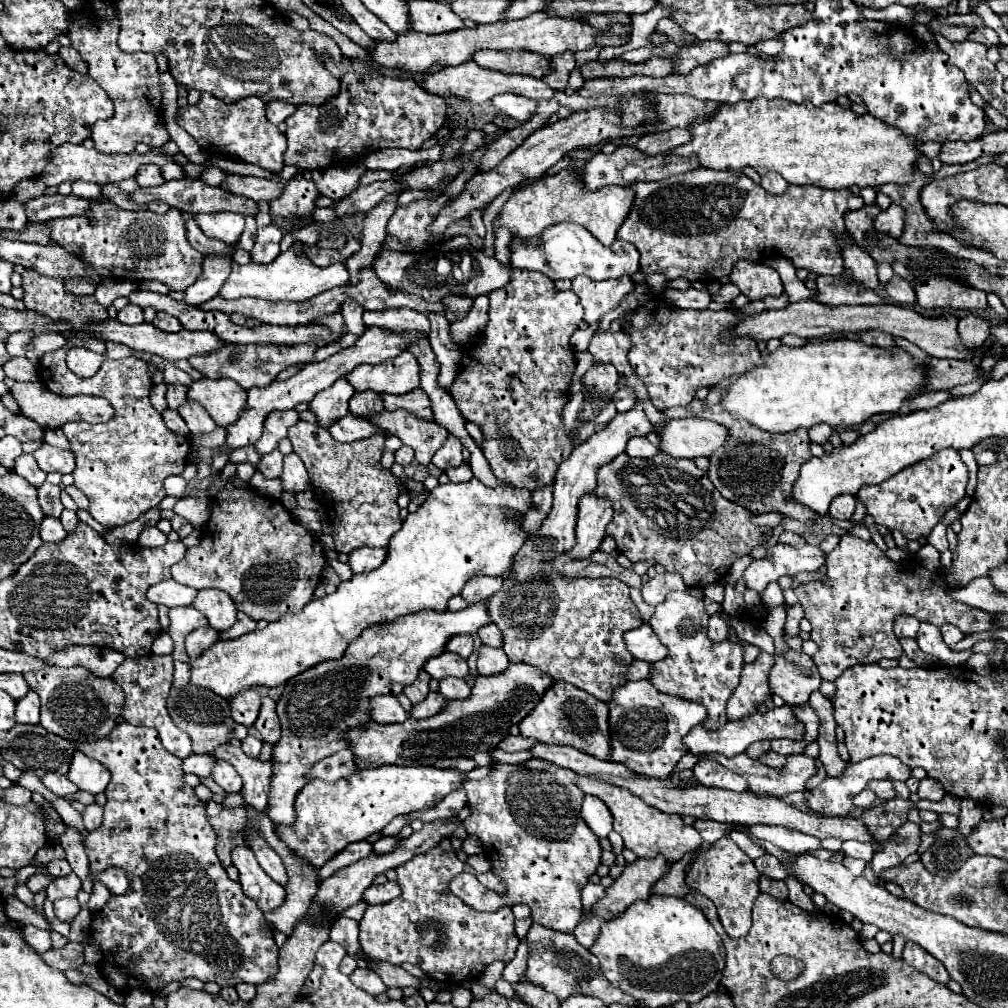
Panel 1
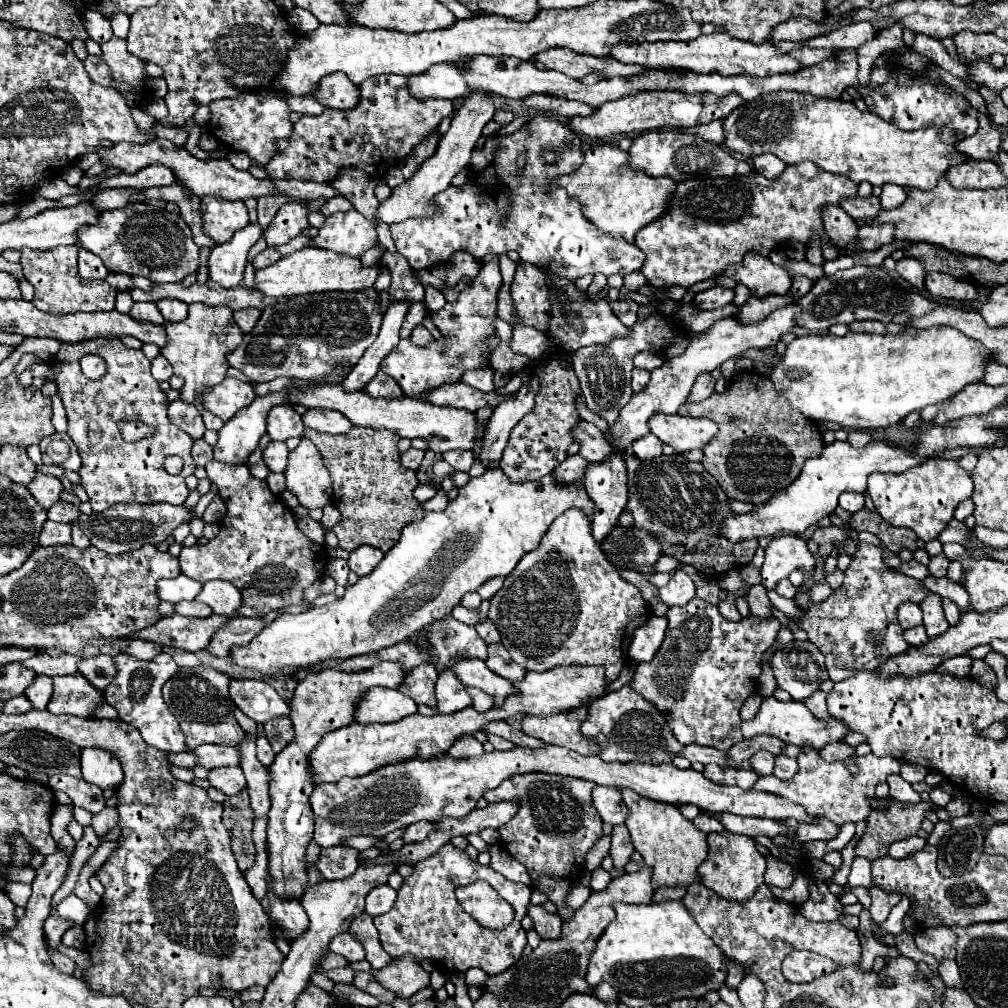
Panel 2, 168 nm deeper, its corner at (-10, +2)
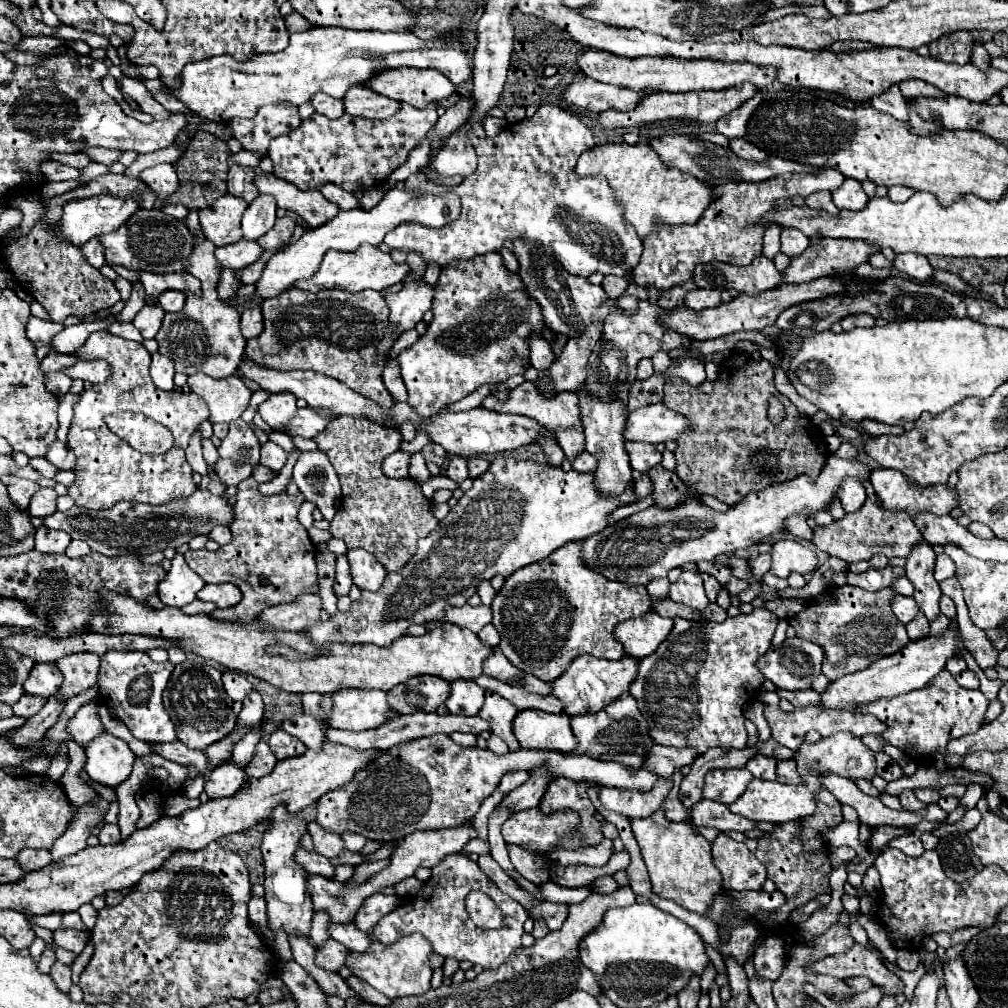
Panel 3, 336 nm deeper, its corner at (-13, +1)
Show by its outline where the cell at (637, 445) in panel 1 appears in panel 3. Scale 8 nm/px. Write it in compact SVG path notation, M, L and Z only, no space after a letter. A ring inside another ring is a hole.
M628 441L626 449L630 453L630 467L634 469L634 473L646 473L662 461L662 453L652 443Z

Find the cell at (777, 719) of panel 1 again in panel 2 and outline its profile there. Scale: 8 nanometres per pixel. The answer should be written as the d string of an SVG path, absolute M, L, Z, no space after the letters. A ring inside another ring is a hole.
M769 696L769 698L763 698L761 702L761 708L757 712L757 716L749 722L741 722L741 732L745 738L753 738L755 734L769 734L769 736L775 736L779 740L783 740L785 744L813 744L817 750L821 750L825 744L829 742L839 742L847 736L849 728L845 722L837 720L837 718L829 718L829 720L819 720L815 718L807 706L803 706L801 702L779 702L777 698Z

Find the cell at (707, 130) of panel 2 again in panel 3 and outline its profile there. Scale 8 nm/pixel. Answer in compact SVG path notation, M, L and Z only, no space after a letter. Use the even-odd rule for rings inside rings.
M754 95L750 101L746 101L740 109L736 109L734 113L726 115L722 121L716 123L716 133L722 133L728 139L736 139L736 137L744 137L746 135L746 123L750 119L750 115L754 113L754 109L758 107L758 103L762 101L762 95Z

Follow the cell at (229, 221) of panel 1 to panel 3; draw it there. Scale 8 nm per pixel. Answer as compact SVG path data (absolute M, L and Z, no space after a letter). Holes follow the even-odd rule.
M226 194L218 197L210 207L200 209L200 225L204 237L212 241L216 247L224 247L240 241L242 239L240 219L246 207L248 203L244 199Z

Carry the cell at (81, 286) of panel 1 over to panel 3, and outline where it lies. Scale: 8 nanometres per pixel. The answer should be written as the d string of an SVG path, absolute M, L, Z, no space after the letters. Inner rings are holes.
M94 237L94 239L90 239L90 241L86 241L82 247L82 253L84 253L84 257L86 257L86 261L92 265L92 267L96 267L96 269L100 269L106 261L104 261L104 251L102 251L102 245L100 245L100 241Z

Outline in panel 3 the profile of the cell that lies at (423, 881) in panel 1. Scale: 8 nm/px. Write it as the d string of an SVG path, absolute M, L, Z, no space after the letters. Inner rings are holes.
M454 853L442 859L442 863L434 865L432 875L428 881L422 883L422 889L404 905L396 907L392 913L384 915L372 929L372 935L382 945L390 945L398 941L400 937L420 933L424 935L432 951L442 957L452 957L456 961L470 961L472 965L480 965L484 969L498 969L510 953L514 953L522 943L520 937L524 935L524 921L528 919L528 913L522 909L520 903L510 899L506 893L498 891L490 879L486 879L484 871L478 867L478 863L470 861L464 853ZM470 891L482 891L490 893L490 897L496 901L496 905L504 913L504 927L496 931L484 931L478 929L472 919L468 917L468 911L464 907L464 899Z

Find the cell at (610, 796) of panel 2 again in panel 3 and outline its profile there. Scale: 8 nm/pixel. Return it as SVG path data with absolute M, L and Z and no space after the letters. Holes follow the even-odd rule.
M660 777L654 789L646 793L602 787L598 797L608 811L620 813L624 817L648 817L662 805L662 799L666 799L670 789L672 789L672 779Z

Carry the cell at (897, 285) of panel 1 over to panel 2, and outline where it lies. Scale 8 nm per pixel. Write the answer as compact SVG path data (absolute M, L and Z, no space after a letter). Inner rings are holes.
M903 256L899 262L897 262L897 268L895 268L911 286L915 288L923 288L925 284L925 268L923 268L923 262L919 262L917 258L911 258L911 256Z

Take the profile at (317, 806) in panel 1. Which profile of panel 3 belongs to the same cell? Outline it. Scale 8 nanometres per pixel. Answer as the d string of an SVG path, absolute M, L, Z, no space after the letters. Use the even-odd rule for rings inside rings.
M432 735L402 745L402 757L394 749L382 753L368 767L360 769L352 783L334 789L318 799L316 821L332 833L360 833L372 841L400 841L402 837L426 829L458 827L472 821L482 801L492 795L500 779L508 771L532 771L546 767L556 777L572 781L592 781L604 787L650 791L658 781L658 773L646 767L634 769L624 763L590 759L586 755L562 751L518 749L506 755L494 755L480 747L460 747L448 735ZM410 745L410 749L406 747ZM410 751L410 757L408 757Z

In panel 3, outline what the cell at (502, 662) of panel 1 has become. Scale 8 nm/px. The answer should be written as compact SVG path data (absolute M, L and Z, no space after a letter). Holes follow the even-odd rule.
M498 647L492 649L492 655L486 659L484 663L484 673L492 675L504 683L510 685L518 685L528 689L530 693L538 693L538 695L548 695L550 693L550 685L546 685L544 681L540 681L534 675L528 675L524 671L518 671L518 667L514 667Z

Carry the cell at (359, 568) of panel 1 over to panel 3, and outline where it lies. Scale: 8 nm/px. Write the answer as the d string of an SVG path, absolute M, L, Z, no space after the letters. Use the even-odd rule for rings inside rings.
M350 549L346 557L350 563L354 585L358 585L360 589L378 591L386 577L386 569L374 559L374 555L370 555L370 551L366 549Z

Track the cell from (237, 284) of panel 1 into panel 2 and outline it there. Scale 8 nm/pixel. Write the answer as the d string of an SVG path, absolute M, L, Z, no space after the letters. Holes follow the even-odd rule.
M303 248L291 256L283 256L273 266L267 266L255 272L257 290L261 290L267 296L299 296L299 294L329 292L329 290L357 292L357 290L371 288L377 276L379 276L379 266L363 268L359 258L343 256L343 254L335 254L331 250L319 250L319 248Z

